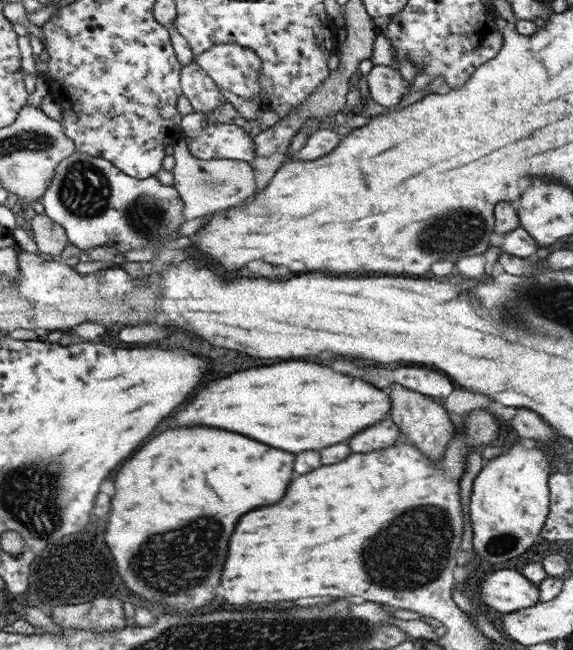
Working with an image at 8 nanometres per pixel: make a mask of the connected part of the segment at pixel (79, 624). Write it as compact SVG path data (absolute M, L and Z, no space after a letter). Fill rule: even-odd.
M98 598L84 604L56 606L51 618L62 629L90 630L98 633L116 633L126 626L123 602L118 598Z

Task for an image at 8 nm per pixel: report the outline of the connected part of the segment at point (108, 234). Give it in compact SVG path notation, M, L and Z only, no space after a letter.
M77 150L58 165L50 188L41 198L44 213L66 230L71 246L87 250L95 246L120 244L124 252L144 248L161 249L170 240L178 238L180 224L186 221L181 201L176 188L163 185L156 176L144 180L134 178L114 166L109 159L79 153Z

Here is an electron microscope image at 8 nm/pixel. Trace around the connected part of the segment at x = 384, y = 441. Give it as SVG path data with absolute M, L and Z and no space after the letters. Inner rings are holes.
M386 415L382 421L376 422L376 426L368 426L366 430L352 436L348 440L348 446L352 452L370 452L394 445L398 436L398 426L394 424L391 415Z

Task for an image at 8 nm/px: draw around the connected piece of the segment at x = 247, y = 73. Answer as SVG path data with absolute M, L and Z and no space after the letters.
M220 44L195 56L195 62L218 87L247 101L258 101L263 96L259 82L262 63L254 50Z

